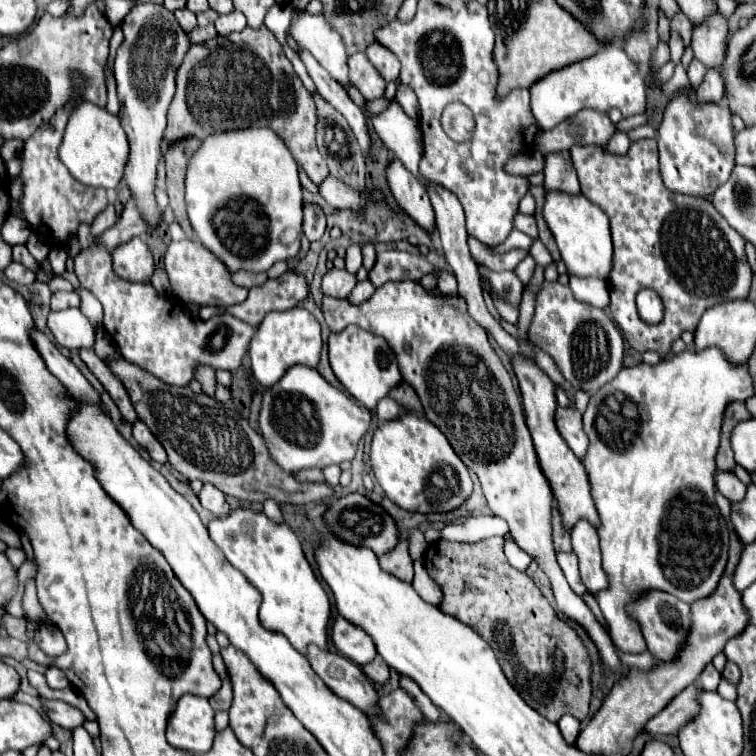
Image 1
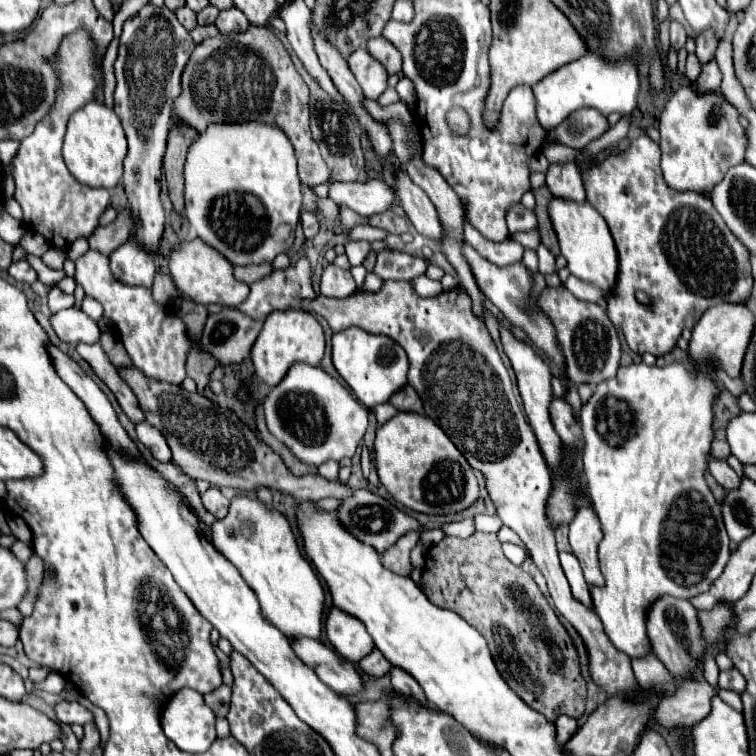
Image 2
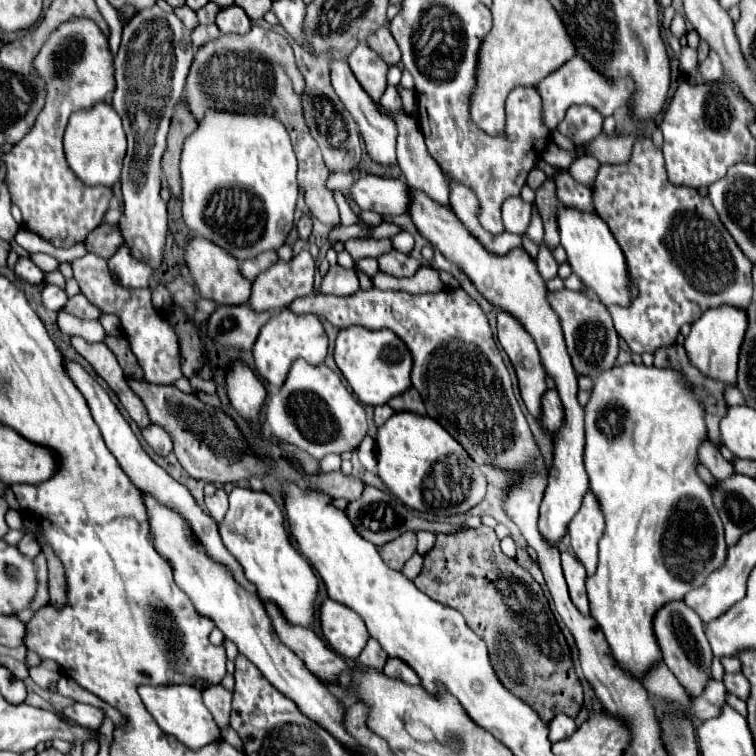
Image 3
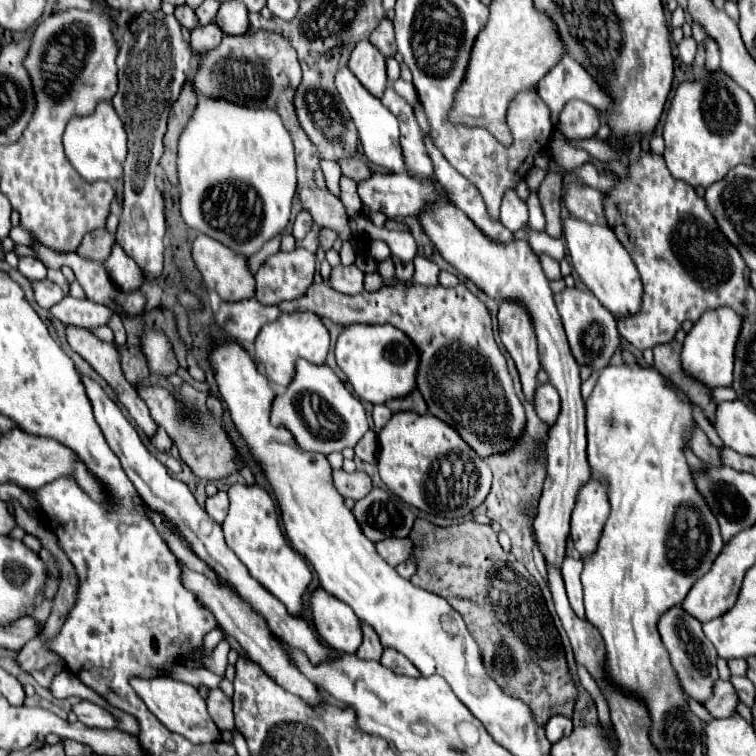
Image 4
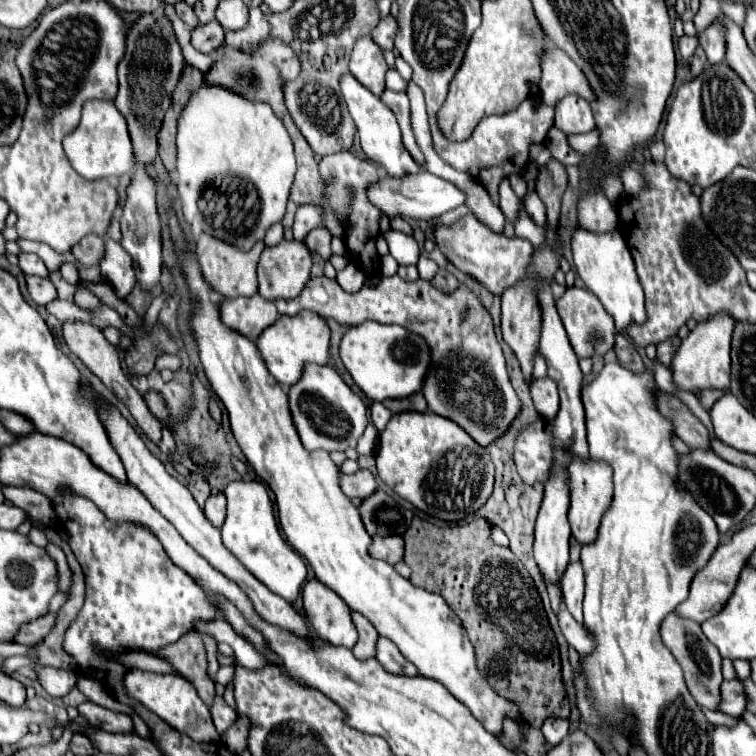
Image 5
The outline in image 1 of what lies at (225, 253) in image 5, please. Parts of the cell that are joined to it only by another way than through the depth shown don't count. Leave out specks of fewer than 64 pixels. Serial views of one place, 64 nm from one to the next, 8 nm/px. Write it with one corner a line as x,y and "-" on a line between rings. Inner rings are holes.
194,240
172,242
168,246
164,264
166,264
166,272
170,276
170,284
172,284
174,294
184,302
226,308
226,306
244,302
248,296
248,288
236,286
230,278
228,268
224,268
224,264
220,264
220,260
216,260
216,256
212,256
212,252
208,252
200,242
194,242

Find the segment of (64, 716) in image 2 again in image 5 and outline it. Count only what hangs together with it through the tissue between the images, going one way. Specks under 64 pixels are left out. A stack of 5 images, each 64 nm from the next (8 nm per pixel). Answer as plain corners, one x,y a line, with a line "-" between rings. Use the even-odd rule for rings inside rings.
84,702
78,706
78,712
88,718
90,724
94,724
100,730
106,732
134,732
134,722
128,714
106,710
94,702

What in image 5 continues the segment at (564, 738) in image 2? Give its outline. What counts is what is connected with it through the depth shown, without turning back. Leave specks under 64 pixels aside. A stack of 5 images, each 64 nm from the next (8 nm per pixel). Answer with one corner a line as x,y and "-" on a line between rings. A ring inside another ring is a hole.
550,716
548,720
544,720
542,724
542,734
546,738
546,742
550,746
556,746
564,740
564,736
568,734
568,720
564,718
556,718
556,716

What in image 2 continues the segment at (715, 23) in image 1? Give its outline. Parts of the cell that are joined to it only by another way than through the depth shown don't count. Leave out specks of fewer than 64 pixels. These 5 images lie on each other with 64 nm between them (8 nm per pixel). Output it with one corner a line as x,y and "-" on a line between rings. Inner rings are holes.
710,30
702,32
700,36
696,36
696,56
698,56
698,60
702,64
712,60
714,52
716,52
716,46
718,46
718,40
714,38
714,34

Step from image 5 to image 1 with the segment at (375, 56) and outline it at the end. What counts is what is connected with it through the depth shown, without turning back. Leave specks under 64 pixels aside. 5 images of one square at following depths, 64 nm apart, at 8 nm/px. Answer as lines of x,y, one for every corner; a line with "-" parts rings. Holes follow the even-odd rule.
364,52
352,54
348,58
348,66
350,66
352,84
356,84
356,88
366,100
376,100
384,96
386,80
372,68
372,62
368,60
368,56
364,56

